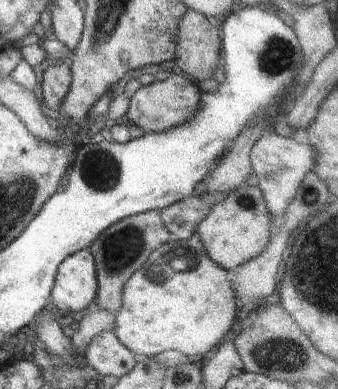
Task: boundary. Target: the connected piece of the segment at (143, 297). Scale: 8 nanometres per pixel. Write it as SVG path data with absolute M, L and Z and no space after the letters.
M197 232L186 240L169 240L153 250L146 262L126 281L122 306L116 312L115 335L137 357L177 350L191 359L201 359L205 352L223 342L232 328L234 317L240 313L231 285L231 273L208 258Z

